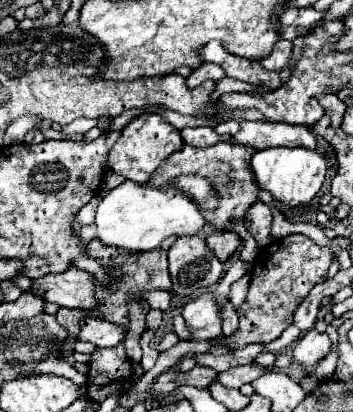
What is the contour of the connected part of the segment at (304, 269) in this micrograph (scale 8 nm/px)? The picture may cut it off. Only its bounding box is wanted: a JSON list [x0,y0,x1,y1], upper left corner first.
[226,234,332,350]

